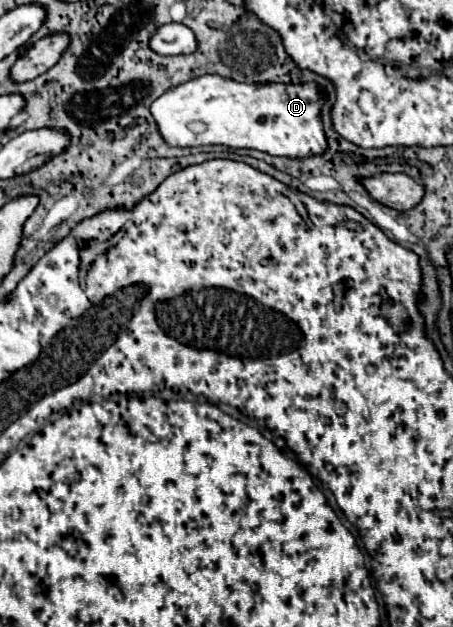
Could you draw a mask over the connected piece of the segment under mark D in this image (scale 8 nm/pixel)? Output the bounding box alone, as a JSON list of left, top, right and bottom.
[151,75,325,157]

